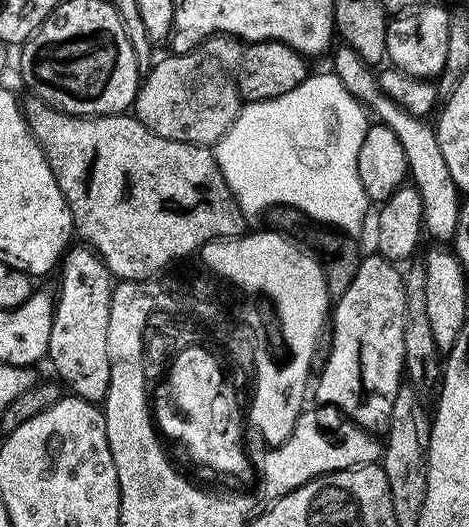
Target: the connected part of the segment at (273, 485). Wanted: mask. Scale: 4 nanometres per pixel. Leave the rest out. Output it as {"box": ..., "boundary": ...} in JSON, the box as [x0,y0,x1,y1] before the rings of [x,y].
{"box":[259,406,383,504],"boundary":[[[308,406],[301,412],[293,433],[289,433],[285,442],[276,447],[267,447],[260,457],[259,495],[264,499],[264,504],[273,504],[293,493],[293,489],[301,489],[322,475],[380,462],[383,443],[378,434],[359,427],[336,407],[314,406]]]}

